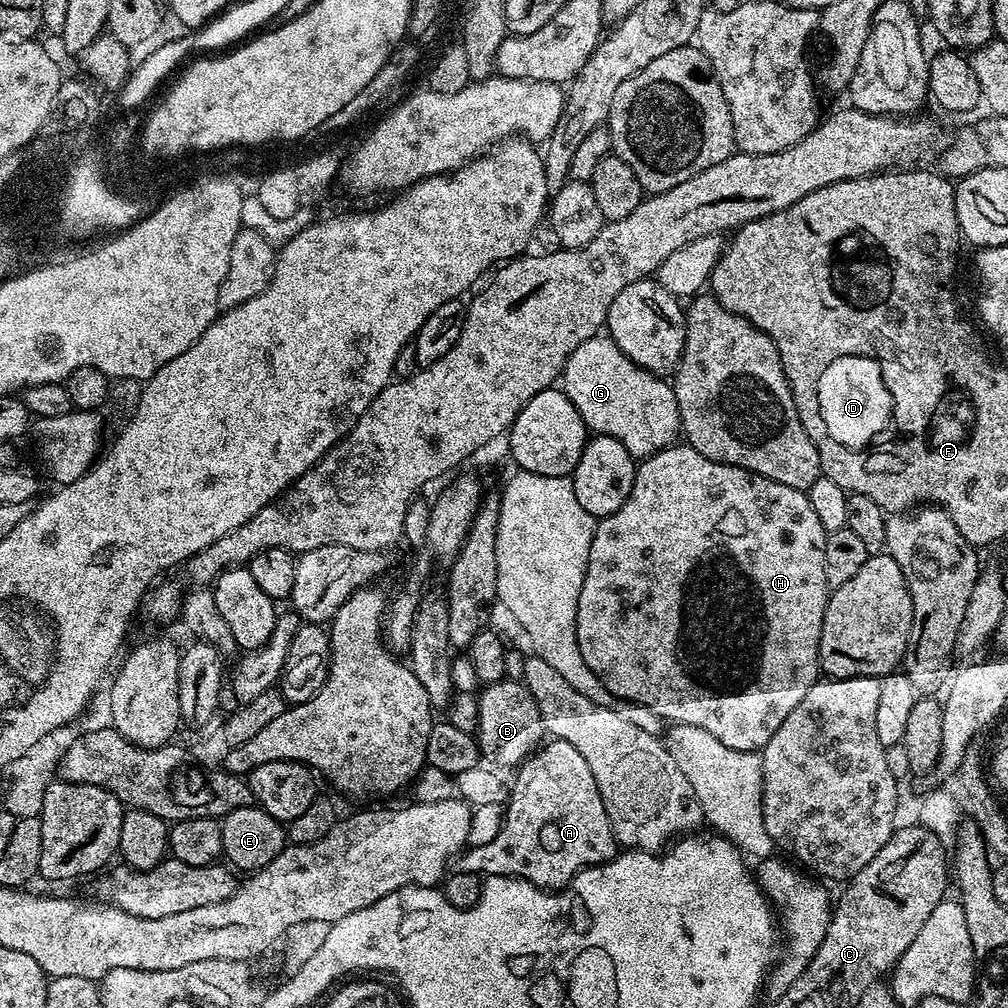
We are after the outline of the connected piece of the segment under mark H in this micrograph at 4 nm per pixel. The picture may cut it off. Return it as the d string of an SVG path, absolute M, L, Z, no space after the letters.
M687 446L663 448L652 456L643 457L626 502L622 502L617 512L597 523L596 533L590 542L590 558L576 611L578 650L582 650L586 666L594 670L616 700L629 700L631 704L646 706L665 722L702 726L702 730L714 734L722 746L743 752L760 752L766 742L774 738L774 730L782 726L786 714L802 702L806 690L810 690L810 686L814 686L822 676L820 635L830 595L826 582L827 537L822 522L818 522L810 507L807 491L782 486L782 482L762 478L762 474L754 474L745 468L719 464Z

